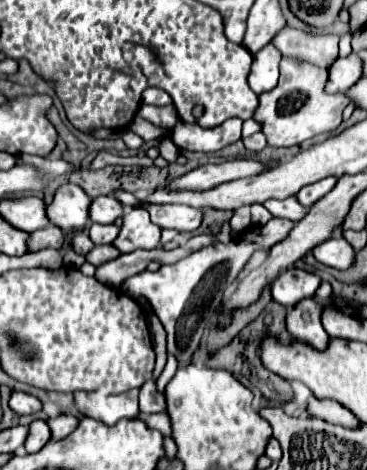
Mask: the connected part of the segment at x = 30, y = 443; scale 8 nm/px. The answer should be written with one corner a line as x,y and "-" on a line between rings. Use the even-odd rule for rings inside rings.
38,419
38,421
34,421
34,423
30,425
30,435
28,435
26,443
24,443
24,449
26,449
28,453
36,453
36,451
40,451
50,439
52,439
52,431
50,431
48,423
42,421
42,419

